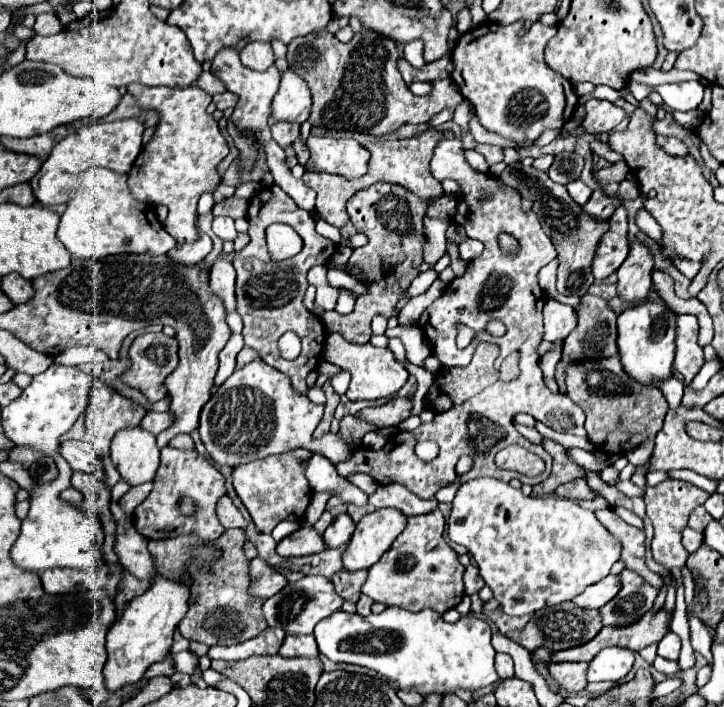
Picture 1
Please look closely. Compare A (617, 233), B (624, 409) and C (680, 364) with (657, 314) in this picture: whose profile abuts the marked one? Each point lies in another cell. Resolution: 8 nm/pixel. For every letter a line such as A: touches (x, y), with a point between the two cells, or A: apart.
A: apart
B: touches (631, 376)
C: touches (674, 342)

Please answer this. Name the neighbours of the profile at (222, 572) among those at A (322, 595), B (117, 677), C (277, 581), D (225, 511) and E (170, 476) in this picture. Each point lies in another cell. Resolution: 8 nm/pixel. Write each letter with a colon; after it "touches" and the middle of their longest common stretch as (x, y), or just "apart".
A: touches (263, 614)
B: touches (184, 614)
C: touches (250, 584)
D: touches (235, 527)
E: touches (219, 536)

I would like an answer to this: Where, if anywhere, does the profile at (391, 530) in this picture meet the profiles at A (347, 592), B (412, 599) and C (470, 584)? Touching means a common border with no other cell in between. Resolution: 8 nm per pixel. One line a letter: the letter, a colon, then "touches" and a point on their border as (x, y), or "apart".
A: touches (355, 570)
B: touches (391, 544)
C: apart

